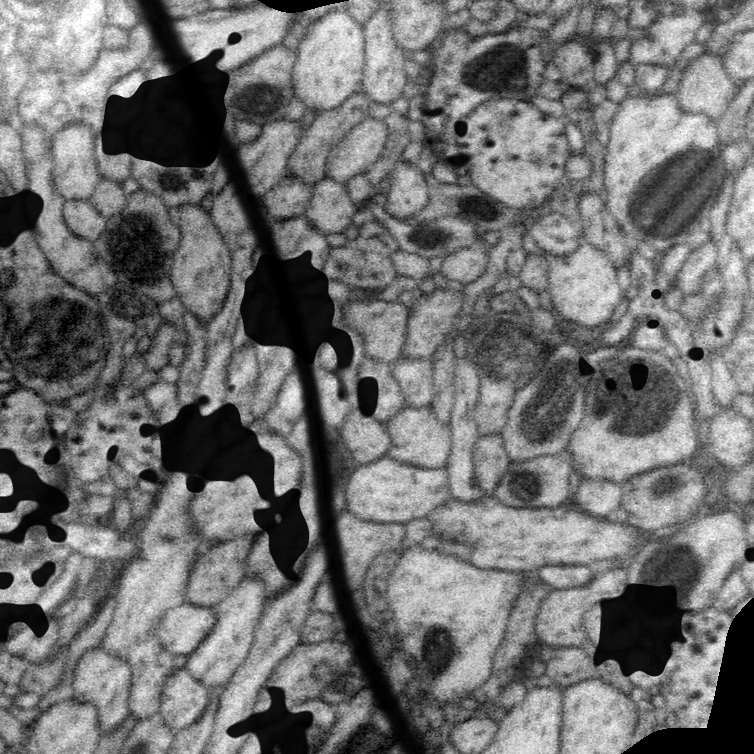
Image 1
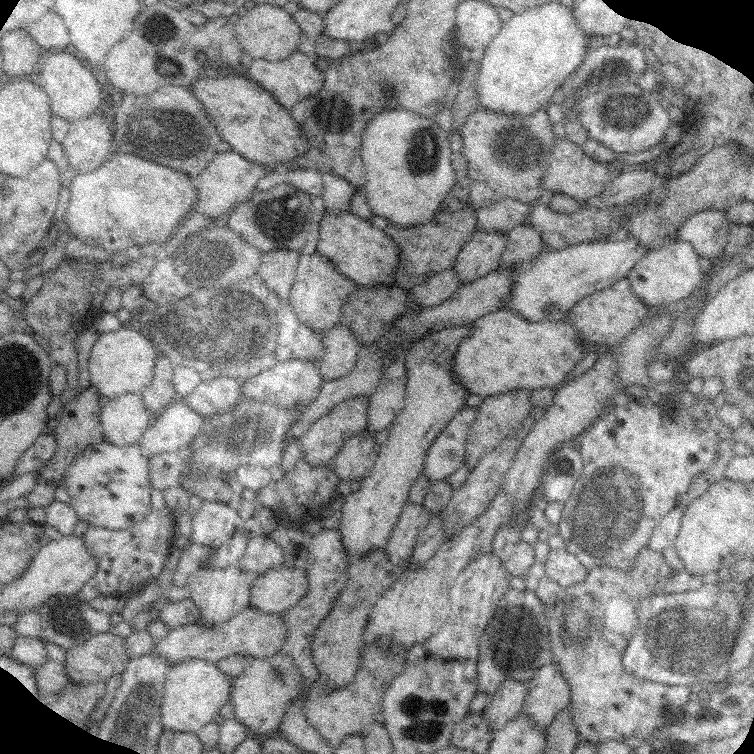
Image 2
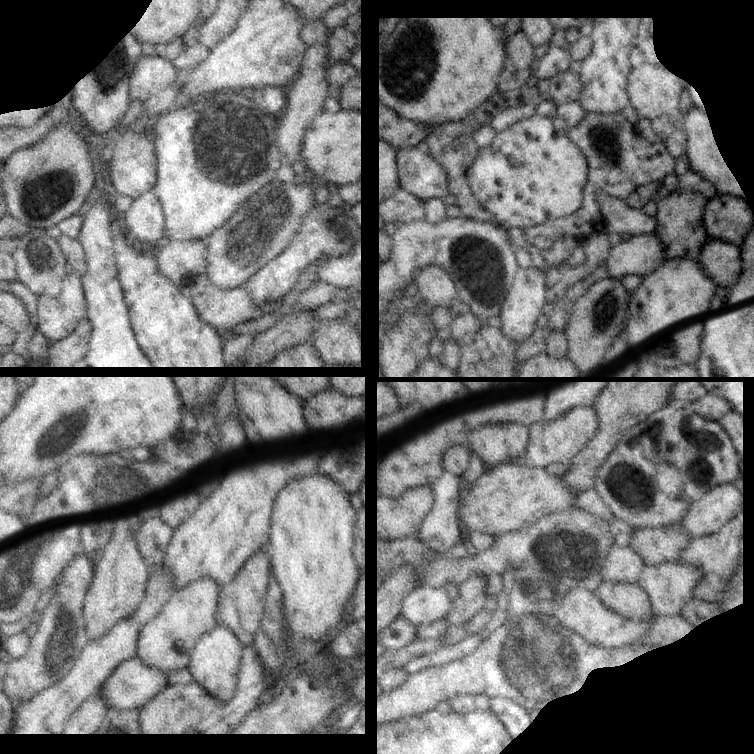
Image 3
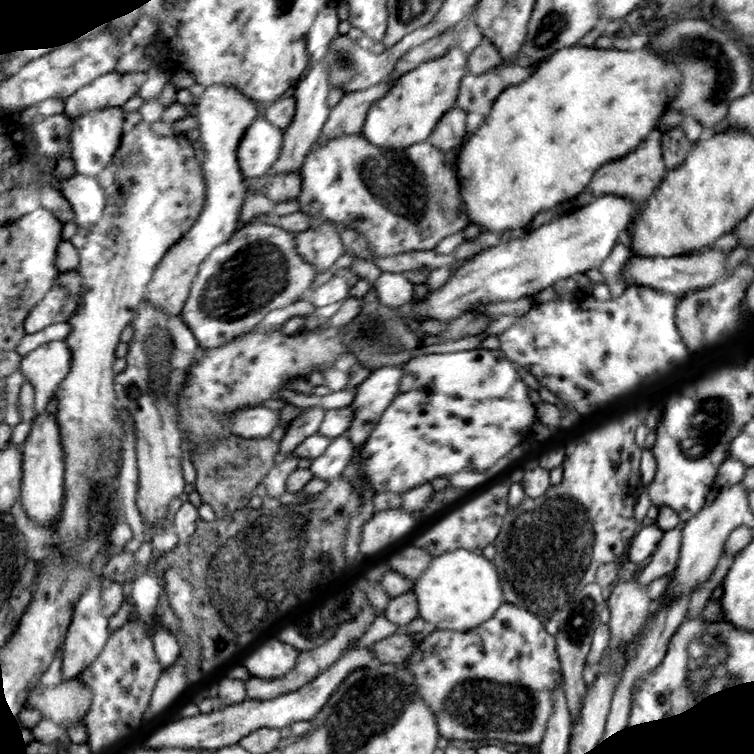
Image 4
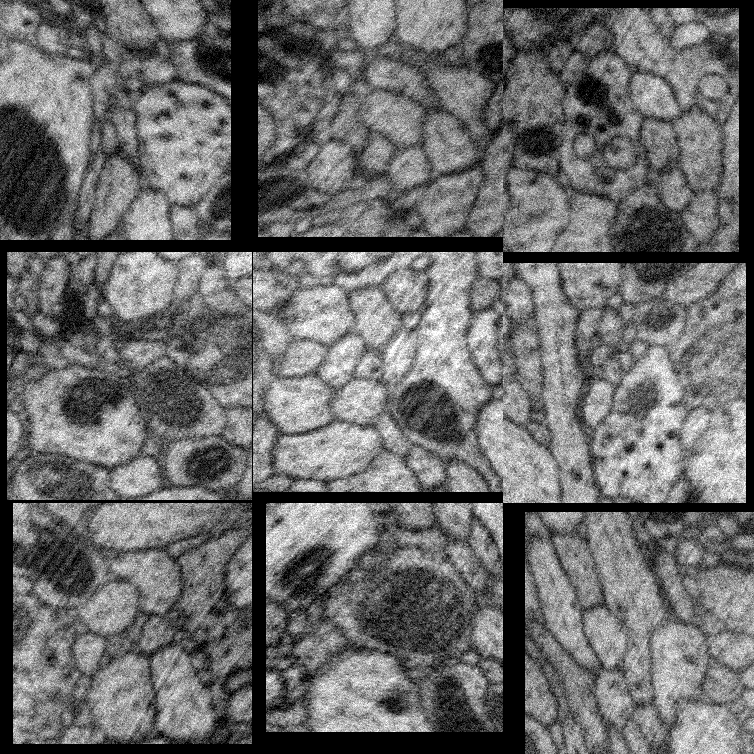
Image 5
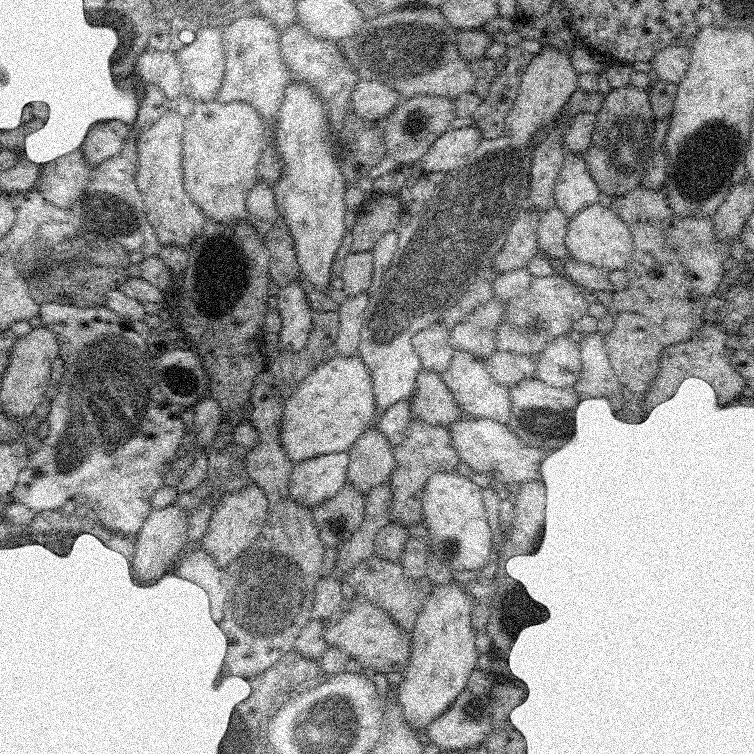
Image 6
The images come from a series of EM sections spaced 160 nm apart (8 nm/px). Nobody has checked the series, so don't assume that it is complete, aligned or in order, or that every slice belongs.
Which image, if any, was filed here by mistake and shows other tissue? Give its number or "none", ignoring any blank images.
4

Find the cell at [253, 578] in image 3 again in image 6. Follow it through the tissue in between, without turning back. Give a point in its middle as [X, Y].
[239, 517]

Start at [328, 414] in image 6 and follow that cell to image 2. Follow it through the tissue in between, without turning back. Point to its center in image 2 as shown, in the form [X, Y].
[500, 351]

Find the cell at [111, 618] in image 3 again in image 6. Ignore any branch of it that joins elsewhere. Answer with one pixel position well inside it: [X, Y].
[372, 637]

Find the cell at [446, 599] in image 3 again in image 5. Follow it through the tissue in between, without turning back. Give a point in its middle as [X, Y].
[595, 405]

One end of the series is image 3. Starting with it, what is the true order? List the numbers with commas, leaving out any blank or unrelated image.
3, 1, 5, 2, 6

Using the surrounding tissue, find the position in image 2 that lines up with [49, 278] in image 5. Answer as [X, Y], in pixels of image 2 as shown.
[49, 314]

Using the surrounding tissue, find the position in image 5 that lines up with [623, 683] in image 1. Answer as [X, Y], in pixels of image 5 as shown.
[109, 668]

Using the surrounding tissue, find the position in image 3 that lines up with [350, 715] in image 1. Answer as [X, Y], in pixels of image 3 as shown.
[66, 534]

